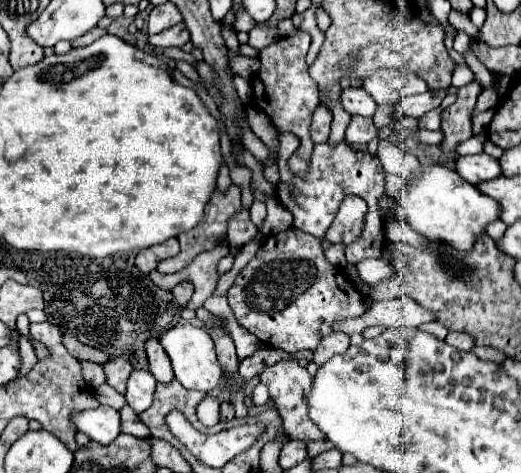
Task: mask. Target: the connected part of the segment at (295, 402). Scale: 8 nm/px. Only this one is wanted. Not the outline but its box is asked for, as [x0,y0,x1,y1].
[260,361,324,441]

